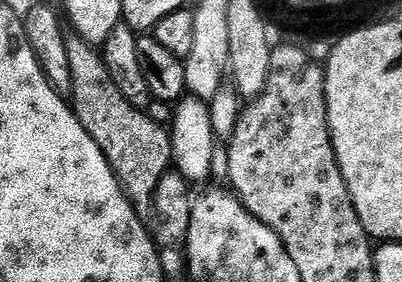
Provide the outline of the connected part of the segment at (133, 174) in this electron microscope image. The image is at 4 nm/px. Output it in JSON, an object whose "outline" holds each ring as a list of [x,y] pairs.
{"outline":[[[75,31],[66,37],[69,69],[72,73],[71,100],[76,118],[86,127],[88,134],[100,144],[101,151],[120,178],[125,193],[133,202],[151,202],[159,181],[173,164],[172,138],[169,130],[151,121],[143,109],[135,109],[126,101],[108,72],[97,46],[86,41]]]}

